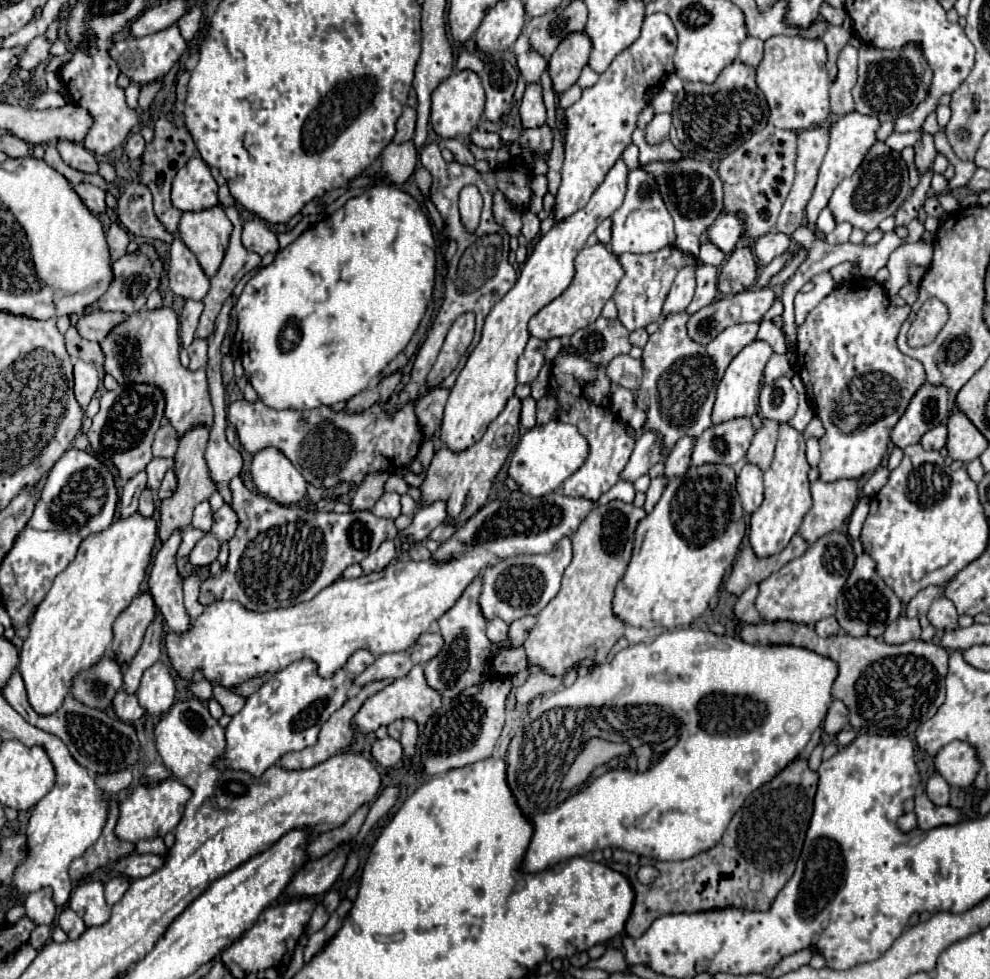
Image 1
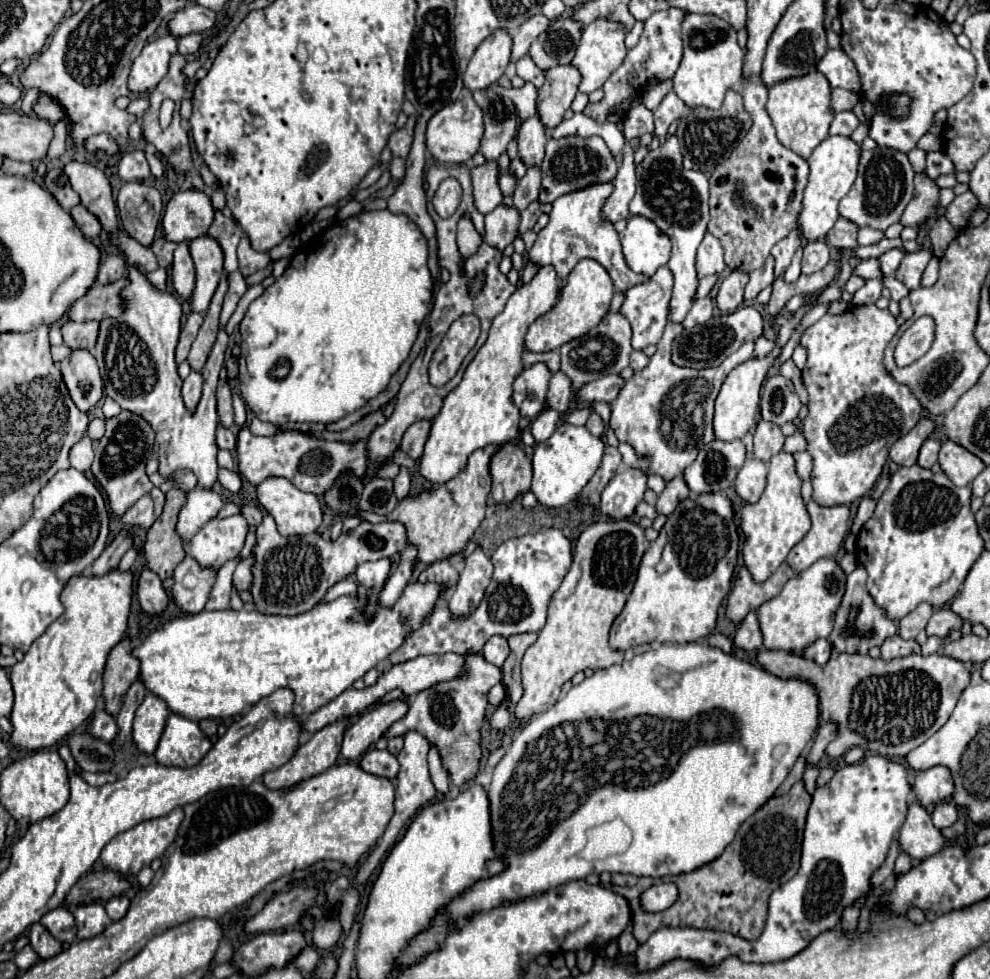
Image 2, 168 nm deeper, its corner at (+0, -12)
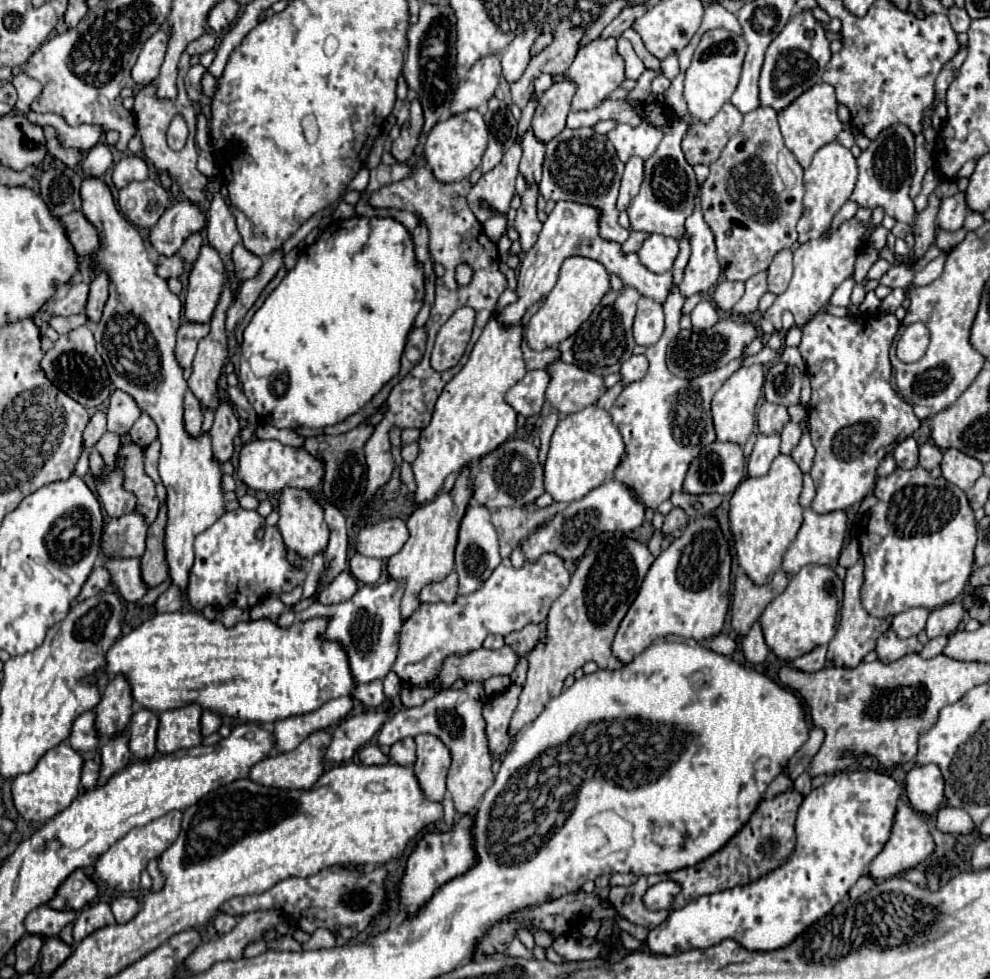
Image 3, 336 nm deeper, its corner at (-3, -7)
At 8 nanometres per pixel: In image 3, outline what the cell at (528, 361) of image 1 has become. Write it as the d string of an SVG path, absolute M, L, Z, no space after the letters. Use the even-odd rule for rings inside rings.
M544 369L528 371L522 381L518 381L514 387L506 393L506 403L520 415L532 417L542 411L544 405L544 391L550 383L550 375L546 375Z

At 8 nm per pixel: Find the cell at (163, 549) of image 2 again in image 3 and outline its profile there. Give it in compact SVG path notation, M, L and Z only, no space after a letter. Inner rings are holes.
M160 507L156 521L148 527L146 553L140 559L142 581L146 583L148 589L168 579L168 567L166 567L166 555L164 555L164 527L166 527L166 507Z

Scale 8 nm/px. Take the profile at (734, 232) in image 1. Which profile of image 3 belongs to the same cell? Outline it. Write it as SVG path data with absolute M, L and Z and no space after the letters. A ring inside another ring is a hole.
M700 193L694 199L694 213L684 223L686 235L690 239L690 259L684 267L684 277L680 283L680 293L690 297L694 293L706 293L720 279L718 257L714 251L714 235L702 219L700 211Z

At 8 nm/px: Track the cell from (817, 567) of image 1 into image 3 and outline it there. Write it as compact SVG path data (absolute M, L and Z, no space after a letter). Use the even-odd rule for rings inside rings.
M806 565L788 583L786 591L778 595L762 613L760 625L766 645L778 659L794 661L810 653L818 645L828 645L836 633L838 603L842 599L842 581L830 567Z

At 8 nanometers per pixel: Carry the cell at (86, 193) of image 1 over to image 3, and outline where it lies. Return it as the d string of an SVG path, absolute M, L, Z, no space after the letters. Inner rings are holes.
M72 211L70 215L64 215L60 223L78 257L86 257L98 249L98 237L94 235L94 227L86 223L86 217L80 211Z

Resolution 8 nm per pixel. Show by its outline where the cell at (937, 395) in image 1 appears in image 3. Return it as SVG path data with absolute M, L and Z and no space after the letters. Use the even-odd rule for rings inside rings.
M908 437L896 445L892 455L898 469L914 469L918 465L918 443L914 441L914 437Z

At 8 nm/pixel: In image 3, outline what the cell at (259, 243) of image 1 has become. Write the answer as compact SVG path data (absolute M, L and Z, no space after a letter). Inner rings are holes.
M240 243L232 251L232 261L234 261L234 273L242 281L252 279L260 271L260 267L262 267L262 259L252 255L250 251L246 251Z

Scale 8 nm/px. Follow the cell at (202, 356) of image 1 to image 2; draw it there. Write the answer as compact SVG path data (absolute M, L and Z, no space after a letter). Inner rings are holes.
M191 370L189 378L183 380L183 400L185 400L185 406L187 408L195 408L199 398L201 398L201 386L203 386L203 376L201 372L195 372Z

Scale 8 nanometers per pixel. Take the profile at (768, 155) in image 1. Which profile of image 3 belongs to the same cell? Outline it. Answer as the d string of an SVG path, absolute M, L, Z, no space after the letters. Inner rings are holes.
M758 107L750 111L750 115L744 115L744 123L738 135L730 139L718 161L710 165L710 175L702 185L704 221L714 233L716 255L728 281L746 281L756 273L766 271L778 251L788 249L792 243L796 243L796 223L802 215L804 197L802 173L804 171L802 167L798 167L794 155L790 155L790 151L786 151L784 147L776 111L770 111L770 107Z

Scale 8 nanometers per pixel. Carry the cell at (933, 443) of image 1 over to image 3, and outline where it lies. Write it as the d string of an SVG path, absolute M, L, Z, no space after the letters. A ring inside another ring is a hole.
M924 443L920 447L920 465L926 471L932 471L934 467L938 467L942 461L942 451L938 447L934 447L934 443Z

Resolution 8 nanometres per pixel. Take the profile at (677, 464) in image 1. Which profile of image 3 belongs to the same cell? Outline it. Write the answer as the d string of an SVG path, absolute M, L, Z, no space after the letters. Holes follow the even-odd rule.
M676 507L672 513L668 513L668 515L666 515L664 525L662 525L662 535L664 535L664 537L668 537L672 531L686 527L686 523L688 523L686 513L684 513L682 509L678 509L678 507Z

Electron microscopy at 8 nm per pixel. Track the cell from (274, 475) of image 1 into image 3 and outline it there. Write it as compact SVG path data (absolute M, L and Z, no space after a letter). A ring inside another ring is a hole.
M288 487L286 491L282 491L280 495L280 505L278 505L278 513L280 513L280 533L286 539L286 547L300 555L302 561L310 561L316 553L322 553L328 545L328 537L330 537L330 529L324 521L324 511L318 505L318 501L310 495L310 491L306 489L292 489Z

